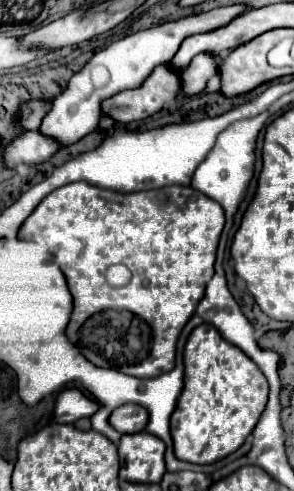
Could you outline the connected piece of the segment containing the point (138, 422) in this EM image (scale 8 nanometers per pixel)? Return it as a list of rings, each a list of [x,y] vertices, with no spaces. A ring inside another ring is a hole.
[[[125,404],[109,416],[109,424],[119,432],[119,434],[133,434],[141,432],[147,426],[147,410],[137,404]]]

